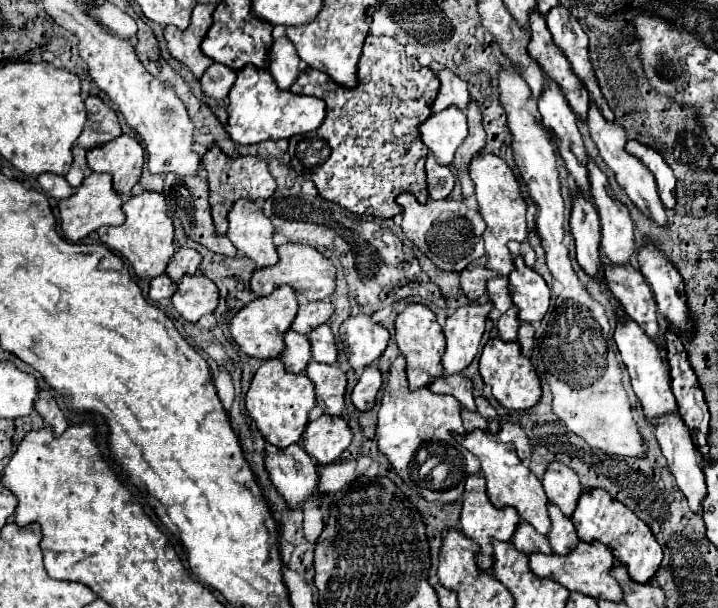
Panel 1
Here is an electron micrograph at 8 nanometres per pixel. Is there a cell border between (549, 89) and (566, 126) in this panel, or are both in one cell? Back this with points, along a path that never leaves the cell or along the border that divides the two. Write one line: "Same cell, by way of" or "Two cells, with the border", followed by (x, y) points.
Same cell, by way of (558, 108)

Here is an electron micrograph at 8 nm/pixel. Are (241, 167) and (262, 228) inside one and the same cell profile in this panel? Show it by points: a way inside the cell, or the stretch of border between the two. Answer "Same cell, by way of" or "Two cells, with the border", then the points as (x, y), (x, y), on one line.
Two cells, with the border (226, 235), (229, 228), (227, 215), (236, 200), (251, 198), (261, 203)

